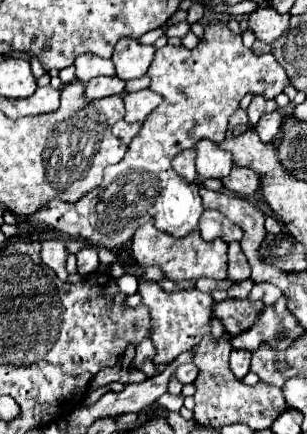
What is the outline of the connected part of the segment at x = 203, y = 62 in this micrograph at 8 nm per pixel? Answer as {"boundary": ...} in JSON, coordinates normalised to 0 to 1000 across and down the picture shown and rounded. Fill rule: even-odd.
{"boundary":[[[736,53],[671,58],[664,85],[632,113],[606,113],[599,104],[515,113],[476,173],[489,177],[489,205],[521,214],[534,233],[476,270],[456,306],[417,334],[404,366],[345,385],[339,417],[248,468],[169,459],[91,495],[85,514],[111,532],[215,537],[221,546],[274,551],[352,578],[404,569],[443,528],[476,514],[476,495],[502,505],[521,532],[567,546],[638,532],[664,486],[645,426],[619,426],[573,403],[554,371],[586,348],[632,339],[651,320],[730,325],[743,274],[795,219],[821,214],[893,228],[945,191],[893,127],[827,127],[821,113],[788,104],[788,85],[762,81]]]}

